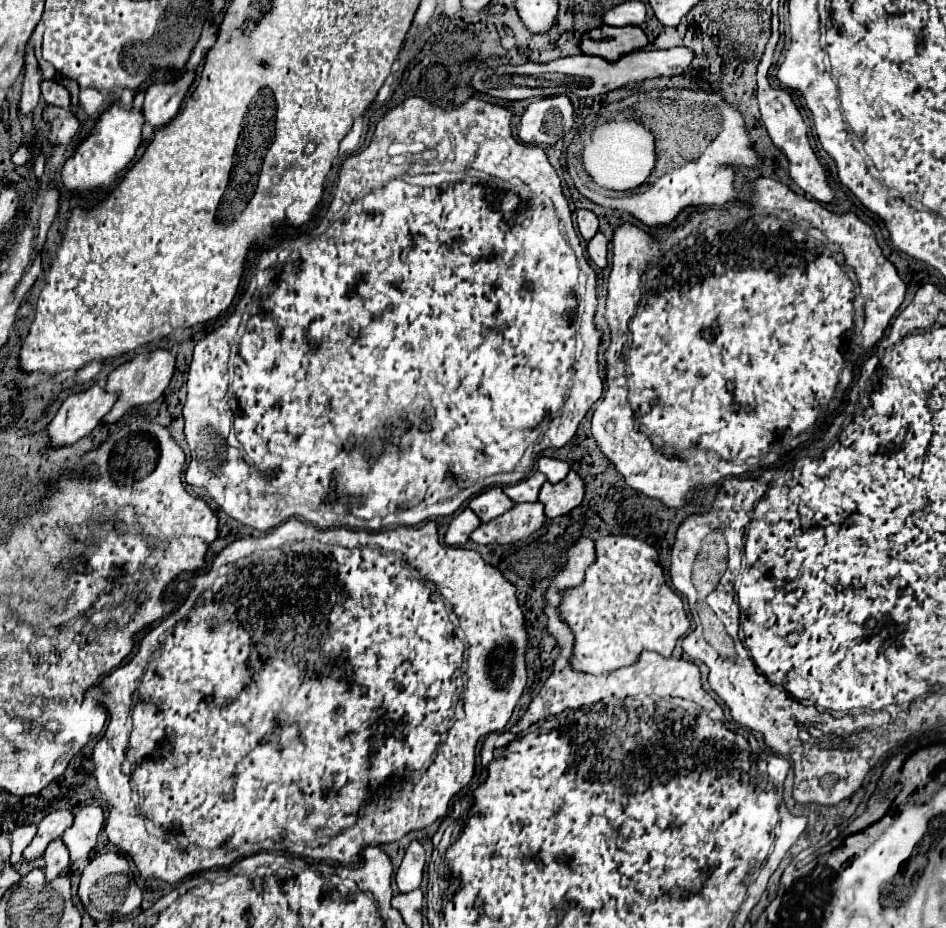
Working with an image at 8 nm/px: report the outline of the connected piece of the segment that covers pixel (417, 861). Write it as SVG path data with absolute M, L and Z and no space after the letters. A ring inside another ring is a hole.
M412 842L404 854L404 860L400 868L396 870L394 882L398 886L398 892L412 892L420 886L423 877L423 869L426 862L425 850L420 842Z

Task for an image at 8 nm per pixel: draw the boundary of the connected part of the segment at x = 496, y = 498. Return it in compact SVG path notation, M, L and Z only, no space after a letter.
M492 486L492 488L484 490L482 494L474 496L468 502L468 508L480 518L480 522L490 522L492 518L510 510L510 506L512 506L510 498L498 486Z

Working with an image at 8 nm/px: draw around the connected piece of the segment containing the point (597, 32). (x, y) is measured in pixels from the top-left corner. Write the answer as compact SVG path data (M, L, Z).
M598 26L594 30L588 30L580 38L580 50L590 56L602 56L610 58L620 58L622 54L630 54L638 48L646 48L648 38L638 26Z

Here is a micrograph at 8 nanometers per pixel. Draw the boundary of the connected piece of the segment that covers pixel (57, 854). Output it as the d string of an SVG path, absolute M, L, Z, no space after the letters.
M52 840L44 852L44 860L46 860L46 866L44 866L44 874L46 874L46 880L52 882L56 876L60 876L66 868L68 868L68 850L66 850L66 844L62 840Z

